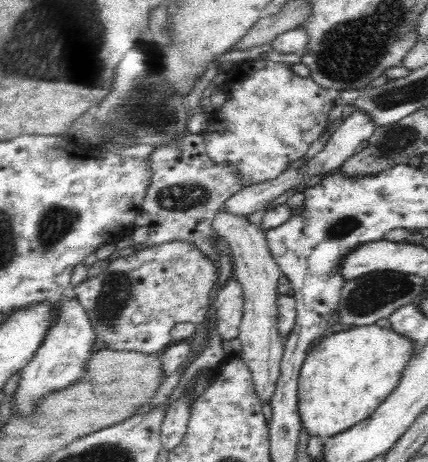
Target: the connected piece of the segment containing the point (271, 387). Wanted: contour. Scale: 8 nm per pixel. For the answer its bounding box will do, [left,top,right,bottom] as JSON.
[213,206,284,404]

